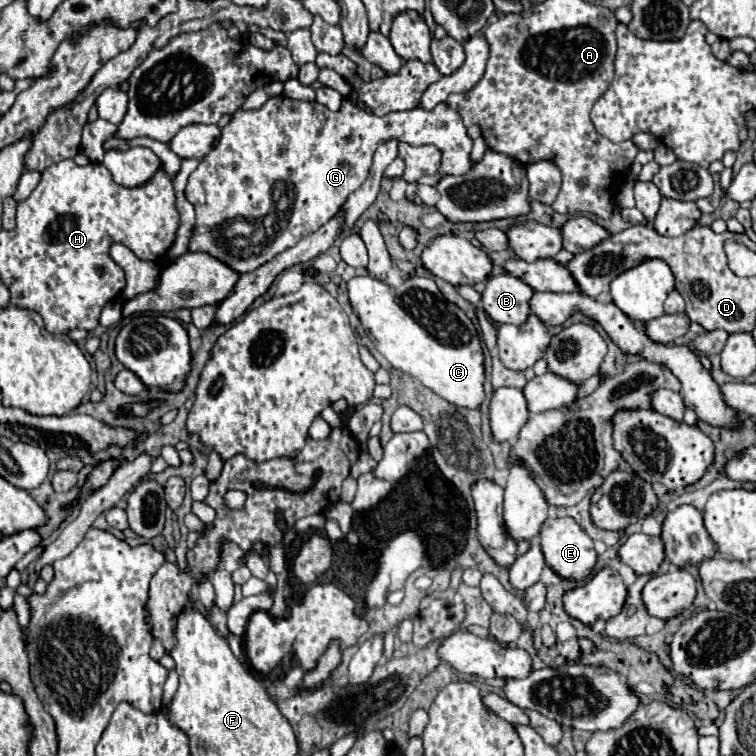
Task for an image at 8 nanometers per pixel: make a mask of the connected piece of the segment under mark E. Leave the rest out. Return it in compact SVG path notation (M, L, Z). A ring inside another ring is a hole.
M569 516L567 518L555 518L555 520L547 518L543 522L543 526L541 526L541 550L545 556L545 564L549 568L553 568L561 578L571 578L577 582L587 578L589 572L593 570L595 562L597 562L597 552L593 548L593 540Z

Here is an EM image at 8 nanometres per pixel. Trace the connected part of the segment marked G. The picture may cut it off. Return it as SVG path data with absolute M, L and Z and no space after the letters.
M279 94L269 98L259 110L233 112L229 124L221 132L221 140L199 162L185 188L185 196L197 212L197 224L189 250L209 252L239 274L253 272L333 218L345 204L345 198L349 198L349 194L365 182L377 146L389 138L397 138L411 146L437 146L441 150L441 174L457 176L467 174L471 168L469 154L473 140L467 136L467 128L457 110L447 104L437 104L433 110L415 108L409 112L375 116L371 110L347 100L339 112L331 112L327 106L317 102L291 100Z

